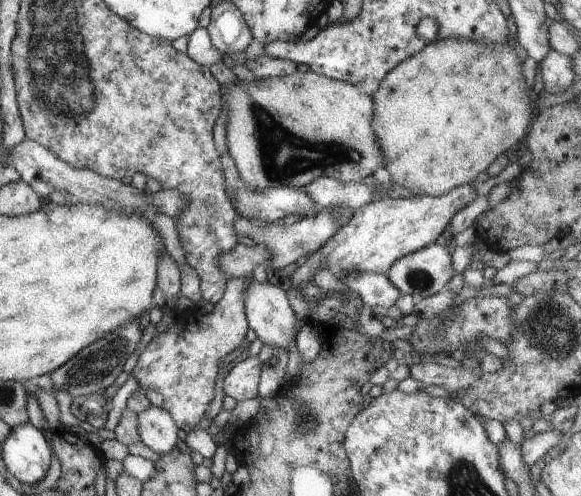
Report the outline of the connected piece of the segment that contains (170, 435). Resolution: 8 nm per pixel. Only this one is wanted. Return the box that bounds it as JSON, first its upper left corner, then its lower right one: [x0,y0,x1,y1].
[138,404,182,453]

